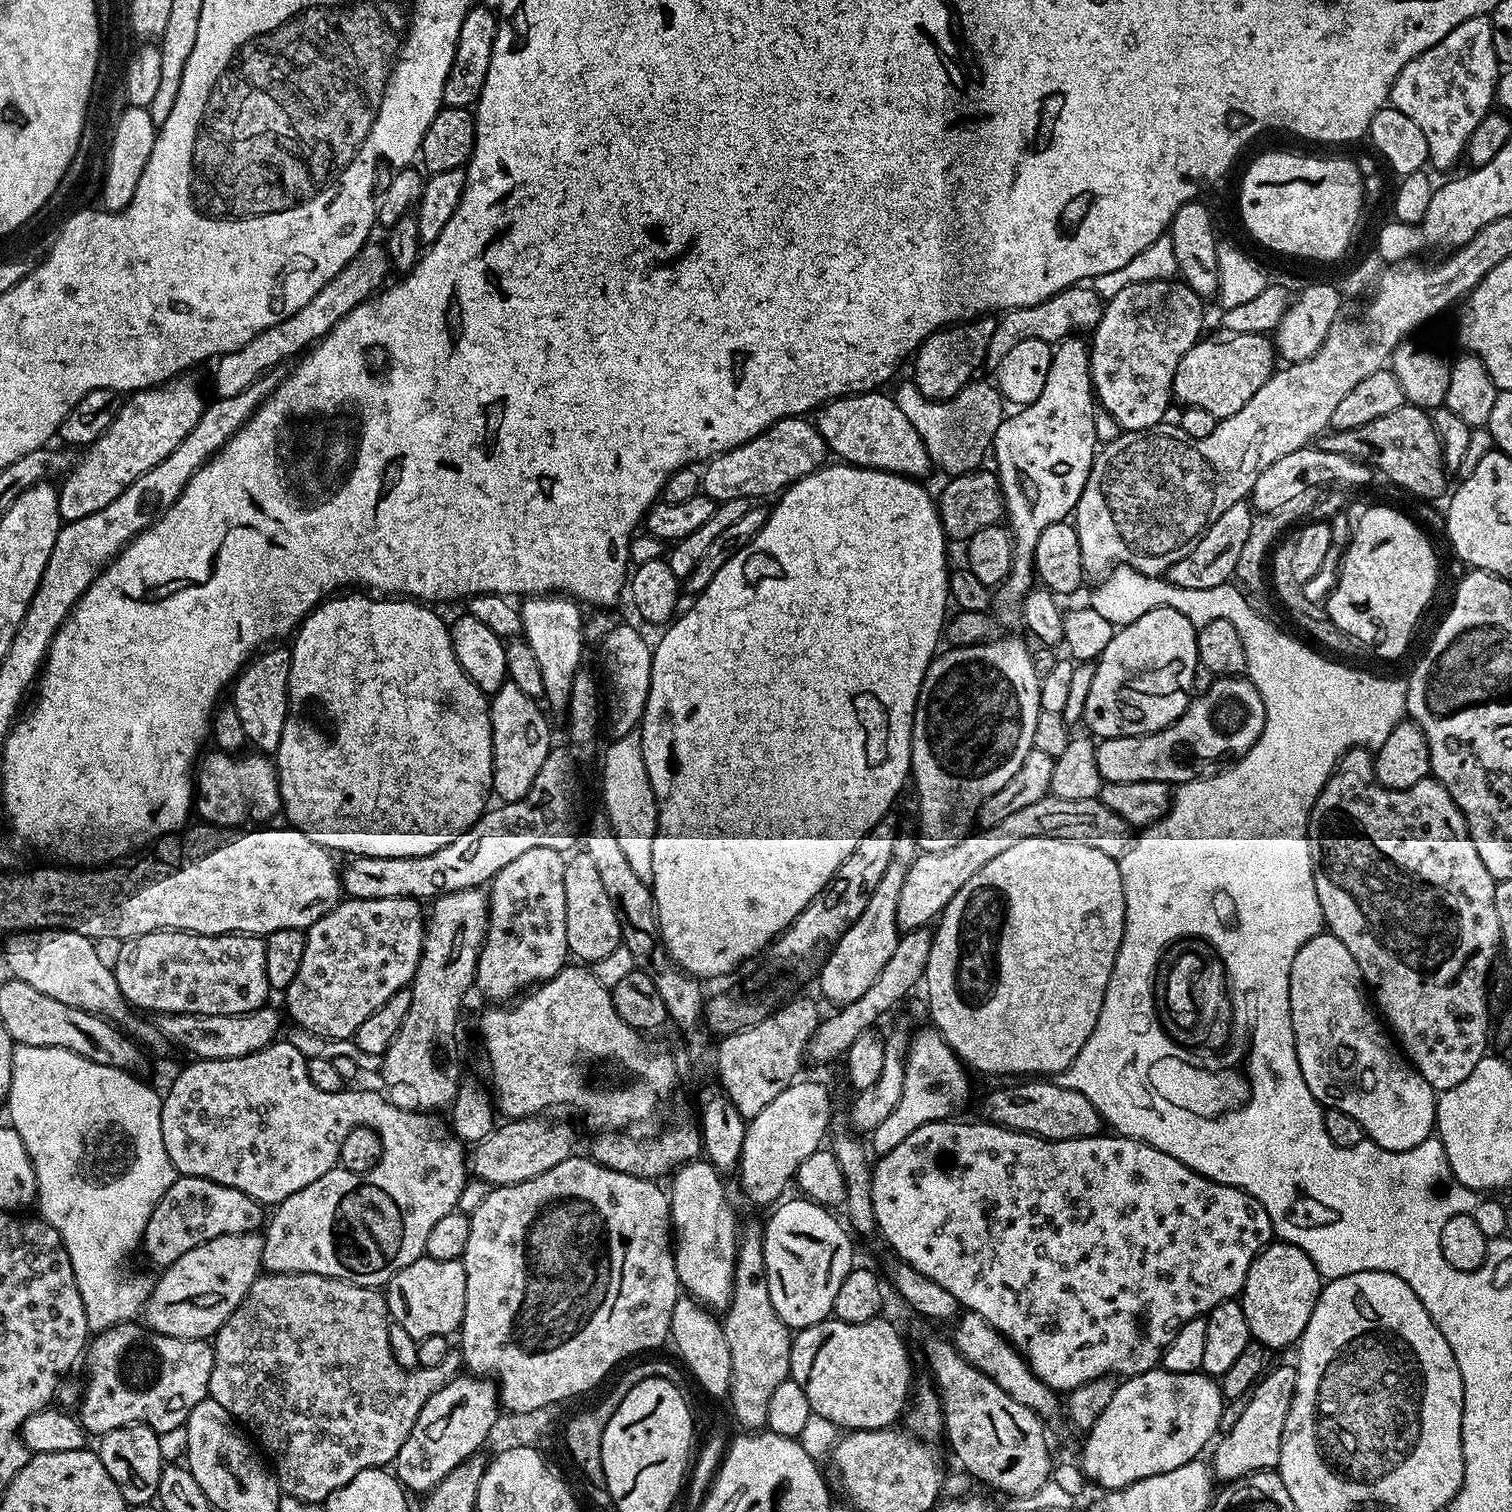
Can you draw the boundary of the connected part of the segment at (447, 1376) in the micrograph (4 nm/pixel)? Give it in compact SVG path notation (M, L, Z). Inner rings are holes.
M270 1272L257 1276L250 1286L246 1298L226 1318L226 1322L218 1329L212 1346L212 1369L210 1370L210 1382L208 1383L208 1396L222 1406L232 1415L237 1425L243 1426L250 1433L251 1439L266 1453L270 1461L271 1471L280 1484L283 1495L293 1496L302 1502L314 1502L323 1504L334 1490L346 1486L354 1474L362 1474L362 1470L371 1468L384 1468L395 1461L398 1450L402 1450L402 1442L410 1438L410 1430L414 1430L414 1422L426 1406L430 1394L434 1394L445 1384L453 1381L463 1369L463 1356L459 1347L449 1347L447 1357L431 1368L415 1367L411 1370L398 1366L394 1362L394 1354L390 1354L388 1345L388 1302L383 1291L366 1286L351 1284L338 1278L326 1278L322 1274L306 1274L305 1272Z

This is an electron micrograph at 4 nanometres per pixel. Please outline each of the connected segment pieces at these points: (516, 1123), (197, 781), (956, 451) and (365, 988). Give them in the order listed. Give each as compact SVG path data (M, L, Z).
M526 1116L523 1118L512 1118L509 1119L507 1122L508 1124L504 1124L501 1126L493 1127L493 1130L487 1137L485 1137L484 1140L477 1143L475 1147L471 1149L470 1152L470 1172L473 1177L476 1176L478 1179L477 1181L483 1182L485 1185L488 1186L499 1186L501 1184L517 1184L518 1182L526 1182L530 1178L534 1178L538 1174L542 1174L546 1170L550 1170L554 1166L558 1166L558 1162L566 1162L569 1158L569 1156L573 1155L574 1149L572 1148L576 1144L576 1132L574 1129L571 1128L570 1125L567 1124L564 1120L540 1120L544 1118L537 1118L536 1116Z
M212 750L199 761L194 772L194 812L200 815L201 821L212 826L244 826L247 820L252 822L268 822L275 812L281 811L280 780L276 777L275 763L264 754L228 755L222 751Z
M973 379L949 400L927 400L922 393L914 390L911 383L900 384L894 391L898 410L906 414L910 426L914 426L926 446L928 457L937 469L945 472L945 477L977 471L983 465L980 463L984 455L989 455L998 426L1006 419L1006 401L1000 395L999 387L991 379L980 379Z
M374 898L373 900L341 899L318 922L306 930L306 950L302 954L302 966L288 988L283 989L284 1004L288 1007L291 1023L316 1035L331 1040L347 1040L355 1037L358 1026L400 988L411 985L424 945L426 912L421 901L410 898Z

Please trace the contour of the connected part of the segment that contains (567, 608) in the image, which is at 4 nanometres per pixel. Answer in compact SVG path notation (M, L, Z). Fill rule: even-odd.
M537 594L529 596L519 605L520 626L524 643L534 650L534 658L538 658L538 667L542 669L542 686L544 687L543 699L548 700L547 707L563 713L570 702L570 694L574 686L574 678L581 671L580 659L584 656L586 641L582 633L582 608L575 599L564 594Z

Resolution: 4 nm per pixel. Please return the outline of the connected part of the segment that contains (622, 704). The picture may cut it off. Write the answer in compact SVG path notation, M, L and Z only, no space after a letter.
M624 622L617 623L602 647L608 655L608 680L612 683L608 696L606 692L606 720L607 724L609 720L609 737L615 738L636 732L640 719L644 717L652 681L652 648L640 637L638 629Z

